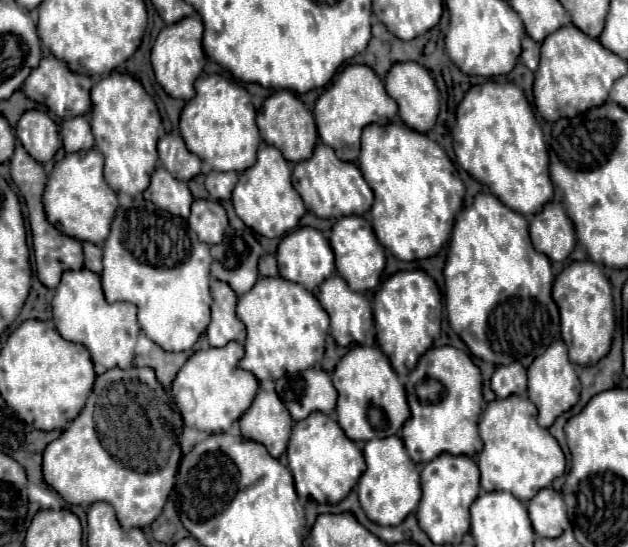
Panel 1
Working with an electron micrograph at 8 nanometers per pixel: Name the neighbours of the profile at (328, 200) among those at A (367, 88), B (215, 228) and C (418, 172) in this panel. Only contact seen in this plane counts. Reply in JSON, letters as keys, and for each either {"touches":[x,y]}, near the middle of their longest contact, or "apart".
{"A":{"touches":[334,152]},"B":"apart","C":{"touches":[368,185]}}

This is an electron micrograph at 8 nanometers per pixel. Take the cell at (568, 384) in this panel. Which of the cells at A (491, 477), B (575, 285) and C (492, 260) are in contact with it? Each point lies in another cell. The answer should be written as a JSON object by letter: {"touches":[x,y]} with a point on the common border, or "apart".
{"A":{"touches":[537,413]},"B":{"touches":[567,353]},"C":{"touches":[543,352]}}

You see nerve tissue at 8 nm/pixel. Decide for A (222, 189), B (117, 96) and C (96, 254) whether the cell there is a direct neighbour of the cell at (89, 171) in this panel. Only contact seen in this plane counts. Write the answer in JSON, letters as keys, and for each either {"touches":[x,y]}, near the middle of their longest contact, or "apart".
{"A":"apart","B":{"touches":[103,172]},"C":{"touches":[92,242]}}

